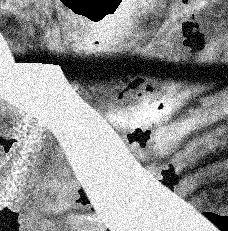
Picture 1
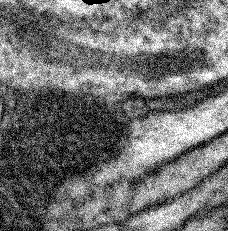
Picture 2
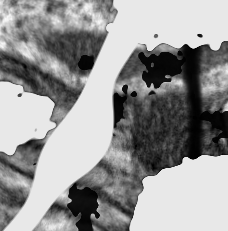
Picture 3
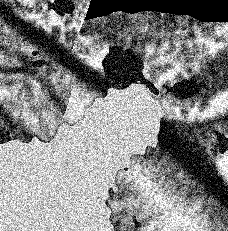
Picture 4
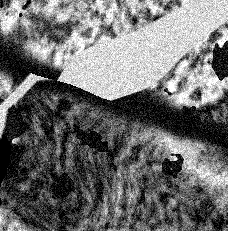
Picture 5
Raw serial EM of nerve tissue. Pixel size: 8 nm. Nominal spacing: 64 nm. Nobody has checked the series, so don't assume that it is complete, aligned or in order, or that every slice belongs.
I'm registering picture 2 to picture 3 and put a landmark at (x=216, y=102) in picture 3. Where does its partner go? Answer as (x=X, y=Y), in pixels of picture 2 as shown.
(x=9, y=91)

